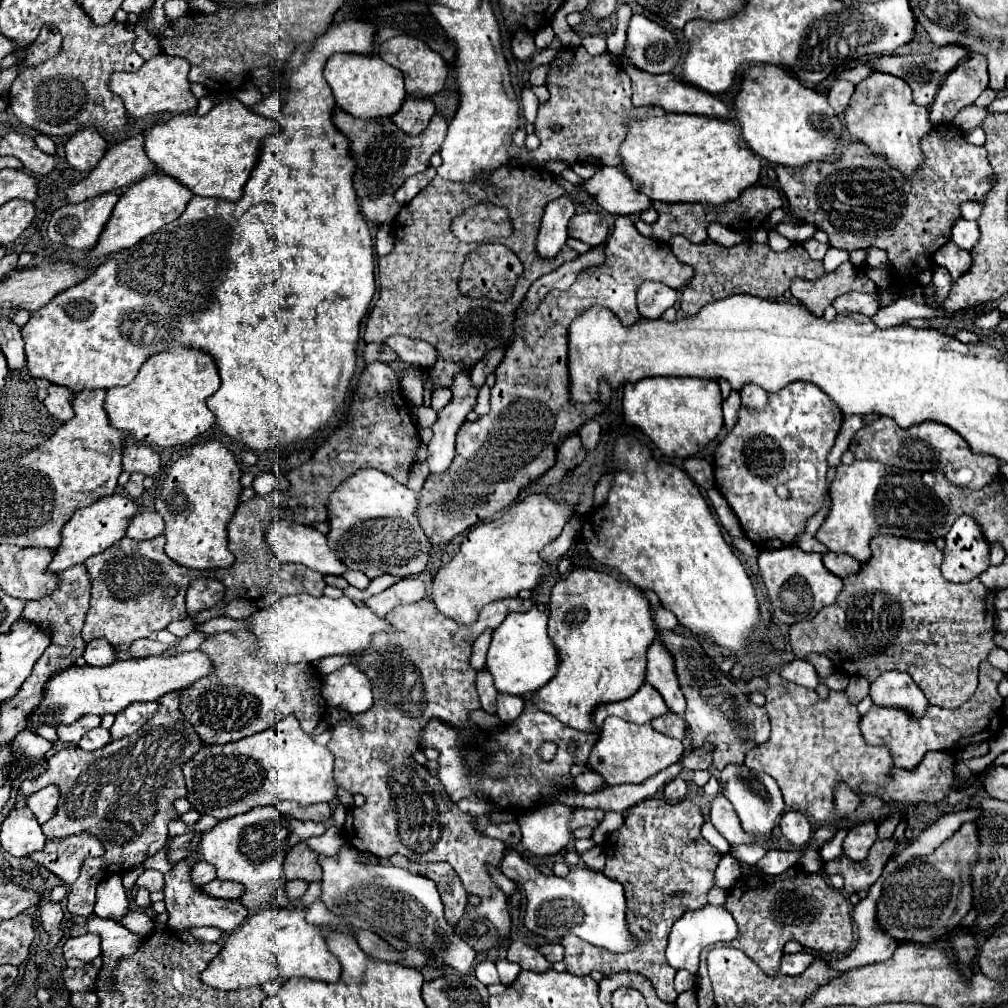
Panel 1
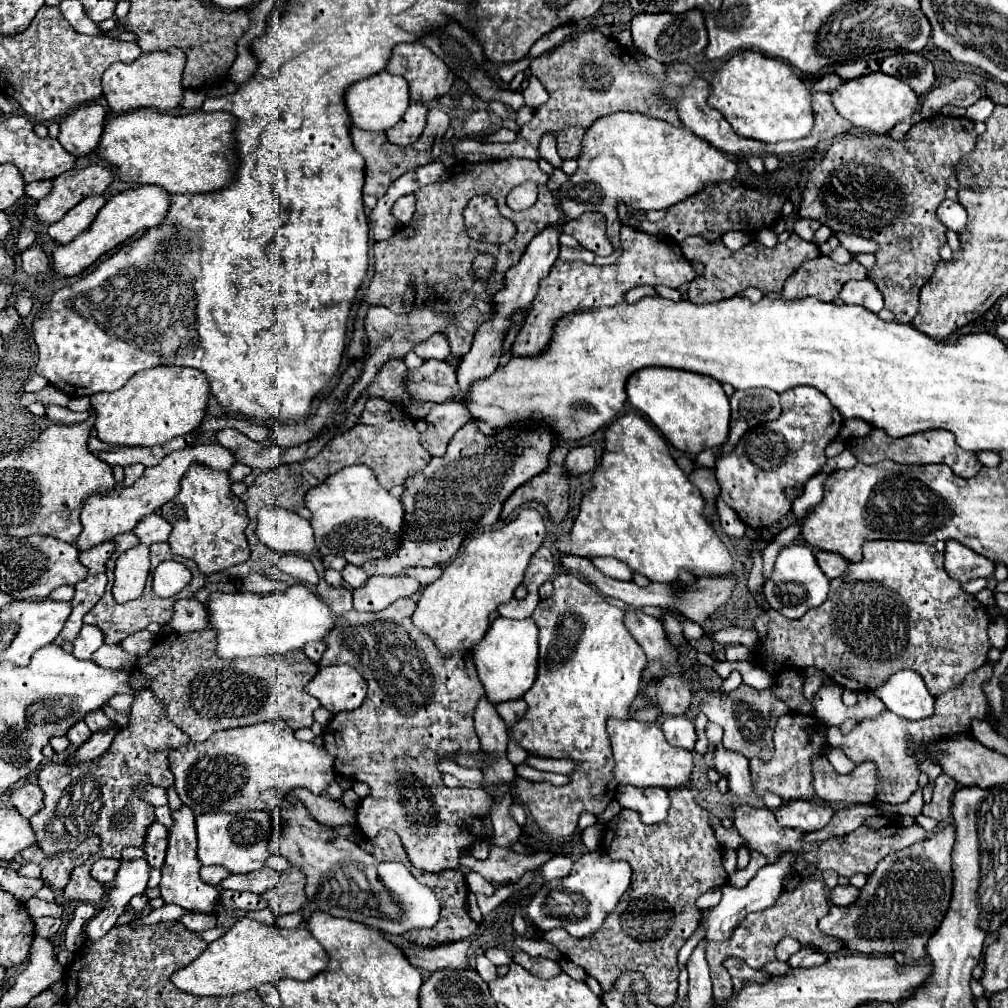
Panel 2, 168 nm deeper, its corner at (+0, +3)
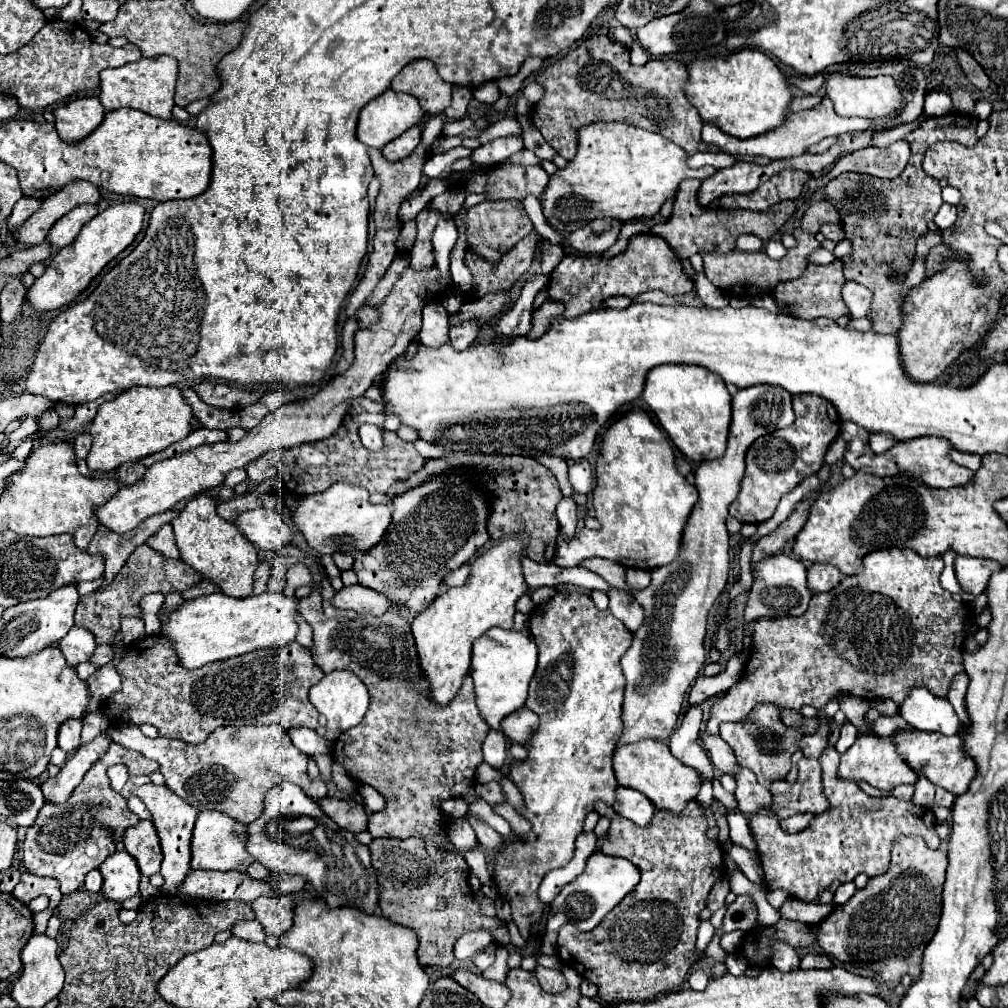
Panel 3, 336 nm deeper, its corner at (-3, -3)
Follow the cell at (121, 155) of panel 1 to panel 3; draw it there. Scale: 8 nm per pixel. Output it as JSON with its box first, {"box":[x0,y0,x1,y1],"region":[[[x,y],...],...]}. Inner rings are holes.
{"box":[15,181,101,245],"region":[[[73,181],[59,189],[55,195],[47,197],[37,213],[33,213],[21,229],[15,233],[17,241],[27,245],[39,245],[45,241],[49,229],[71,209],[83,203],[97,203],[101,199],[101,191],[89,181]]]}

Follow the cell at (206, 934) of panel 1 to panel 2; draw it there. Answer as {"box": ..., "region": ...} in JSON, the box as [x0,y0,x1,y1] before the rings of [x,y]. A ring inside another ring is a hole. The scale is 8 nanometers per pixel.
{"box":[180,913,217,931],"region":[[[189,913],[180,922],[192,931],[205,931],[217,926],[217,915],[204,913]]]}

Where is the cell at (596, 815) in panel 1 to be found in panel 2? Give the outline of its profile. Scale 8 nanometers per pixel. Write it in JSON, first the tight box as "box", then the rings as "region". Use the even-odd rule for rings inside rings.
{"box":[508,573,646,839],"region":[[[574,573],[558,575],[552,581],[552,585],[554,585],[552,597],[542,599],[536,611],[532,613],[532,619],[536,621],[540,631],[538,637],[540,667],[532,689],[524,695],[524,701],[528,703],[528,713],[508,731],[508,735],[510,739],[516,739],[516,743],[522,745],[532,755],[544,759],[574,759],[578,763],[578,769],[574,769],[568,775],[570,783],[562,787],[556,787],[548,781],[534,783],[522,777],[516,781],[518,799],[530,809],[536,825],[548,837],[568,839],[576,833],[578,817],[582,811],[600,815],[606,809],[606,805],[616,797],[618,781],[612,775],[614,761],[612,761],[610,737],[606,733],[606,721],[628,719],[630,707],[638,695],[640,675],[646,665],[646,655],[636,643],[636,639],[624,627],[624,611],[604,603],[604,595],[598,593],[592,585],[588,585]]]}

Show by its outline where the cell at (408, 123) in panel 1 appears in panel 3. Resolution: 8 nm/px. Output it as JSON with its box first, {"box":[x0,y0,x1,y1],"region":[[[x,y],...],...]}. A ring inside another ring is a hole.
{"box":[383,125,421,161],"region":[[[415,125],[411,129],[407,129],[401,137],[397,137],[395,141],[387,143],[383,147],[383,155],[387,159],[393,159],[393,161],[399,161],[399,159],[405,159],[407,155],[413,153],[413,149],[419,145],[421,141],[421,125]]]}

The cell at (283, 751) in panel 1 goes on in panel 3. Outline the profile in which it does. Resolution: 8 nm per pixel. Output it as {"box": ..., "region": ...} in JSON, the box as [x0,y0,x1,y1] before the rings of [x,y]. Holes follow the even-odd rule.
{"box":[107,725,327,823],"region":[[[109,725],[107,735],[111,741],[121,743],[125,749],[139,751],[161,765],[167,787],[187,801],[197,811],[221,811],[229,817],[253,823],[263,813],[263,799],[267,791],[283,781],[299,785],[311,799],[327,795],[327,785],[321,779],[311,779],[307,773],[307,755],[301,753],[279,727],[217,727],[201,745],[189,745],[177,739],[149,739],[137,725]]]}

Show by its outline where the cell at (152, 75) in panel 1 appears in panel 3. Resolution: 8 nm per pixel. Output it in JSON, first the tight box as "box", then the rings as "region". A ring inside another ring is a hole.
{"box":[99,57,179,119],"region":[[[171,57],[141,59],[137,63],[129,63],[119,69],[107,69],[101,73],[99,101],[103,103],[103,107],[107,111],[131,107],[131,109],[139,109],[139,111],[149,113],[159,119],[171,119],[177,75],[179,75],[179,65]]]}

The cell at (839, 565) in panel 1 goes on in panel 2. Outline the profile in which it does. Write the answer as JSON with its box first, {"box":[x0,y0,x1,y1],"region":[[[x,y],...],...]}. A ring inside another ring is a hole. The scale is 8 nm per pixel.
{"box":[816,551,848,579],"region":[[[816,551],[816,563],[822,569],[822,573],[830,579],[840,577],[848,567],[848,561],[844,561],[844,557],[838,557],[836,553],[828,551]]]}

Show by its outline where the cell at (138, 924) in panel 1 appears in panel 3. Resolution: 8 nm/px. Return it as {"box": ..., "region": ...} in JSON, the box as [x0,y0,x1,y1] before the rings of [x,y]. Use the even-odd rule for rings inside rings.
{"box":[23,743,159,895],"region":[[[111,743],[107,755],[103,755],[103,759],[99,759],[99,763],[87,771],[87,791],[85,785],[79,785],[67,803],[45,803],[35,823],[27,829],[23,843],[25,867],[35,875],[53,875],[59,879],[63,895],[79,891],[85,883],[85,875],[115,853],[115,843],[123,841],[125,829],[141,821],[129,811],[127,801],[109,785],[107,769],[115,763],[127,765],[129,775],[151,775],[159,771],[159,763],[145,759],[137,751],[129,751],[117,743]]]}

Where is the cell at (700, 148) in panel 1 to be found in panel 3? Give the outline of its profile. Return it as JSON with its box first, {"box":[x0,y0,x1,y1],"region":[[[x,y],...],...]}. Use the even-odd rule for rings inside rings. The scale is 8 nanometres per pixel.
{"box":[541,123,717,233],"region":[[[627,123],[587,125],[579,129],[577,155],[549,179],[541,197],[545,219],[559,233],[571,233],[581,221],[588,223],[599,217],[613,217],[619,223],[653,217],[667,199],[677,195],[681,181],[703,181],[717,171],[715,167],[691,169],[687,161],[687,151],[659,133]]]}

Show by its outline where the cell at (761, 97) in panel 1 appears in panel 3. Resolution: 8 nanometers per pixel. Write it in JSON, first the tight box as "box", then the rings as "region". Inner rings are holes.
{"box":[687,51,793,139],"region":[[[737,51],[725,59],[713,57],[689,65],[691,83],[687,83],[687,97],[697,107],[703,121],[715,123],[727,135],[751,139],[783,127],[791,115],[793,87],[779,67],[761,51]]]}

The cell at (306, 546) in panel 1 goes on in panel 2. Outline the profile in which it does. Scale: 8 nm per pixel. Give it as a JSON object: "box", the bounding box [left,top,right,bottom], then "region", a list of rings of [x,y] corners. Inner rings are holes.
{"box":[256,505,316,555],"region":[[[268,505],[260,509],[256,537],[278,553],[310,555],[316,551],[310,521],[278,505]]]}

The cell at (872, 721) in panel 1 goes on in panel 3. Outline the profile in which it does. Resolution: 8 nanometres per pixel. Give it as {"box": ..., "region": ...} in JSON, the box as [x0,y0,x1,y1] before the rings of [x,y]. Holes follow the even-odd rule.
{"box":[839,733,917,791],"region":[[[861,733],[851,749],[841,757],[839,763],[839,777],[847,777],[851,781],[867,781],[869,785],[885,791],[893,791],[897,785],[915,785],[917,777],[915,771],[899,757],[897,745],[893,735],[891,737],[879,737],[873,733]]]}

